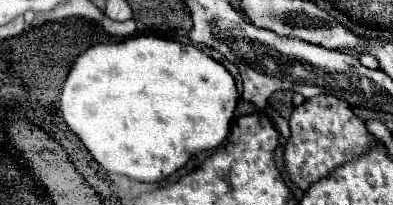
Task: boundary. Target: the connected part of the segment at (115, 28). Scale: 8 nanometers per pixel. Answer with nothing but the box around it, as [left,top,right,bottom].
[101,16,135,36]

